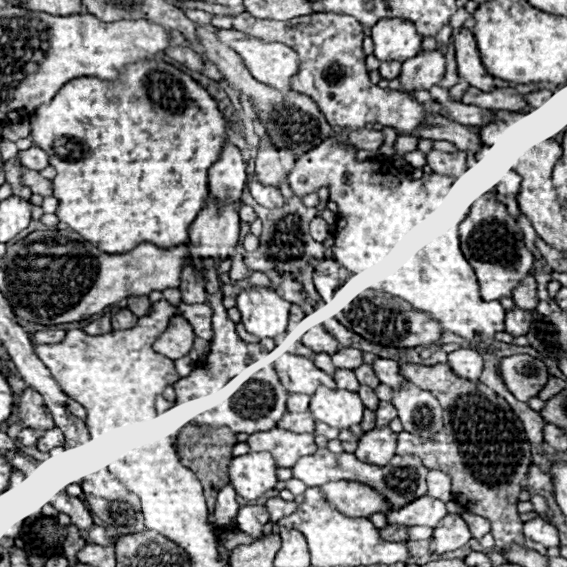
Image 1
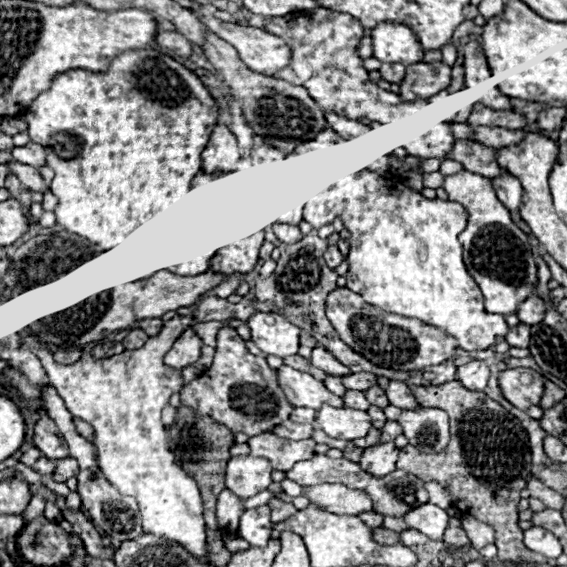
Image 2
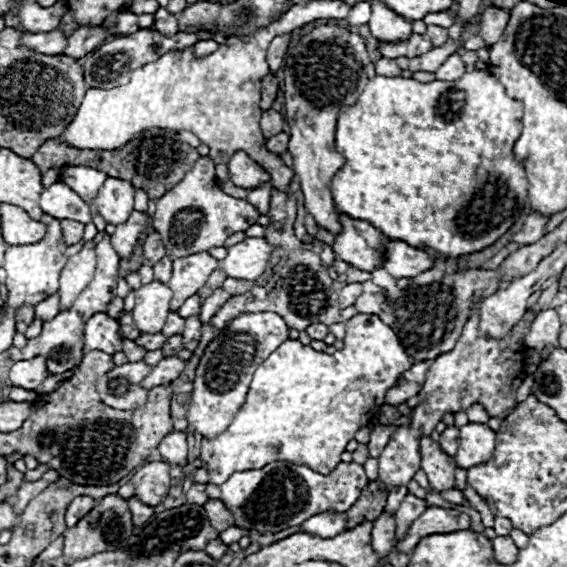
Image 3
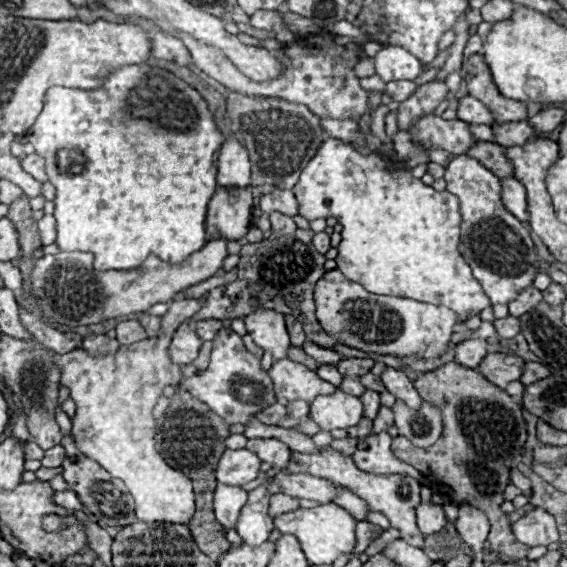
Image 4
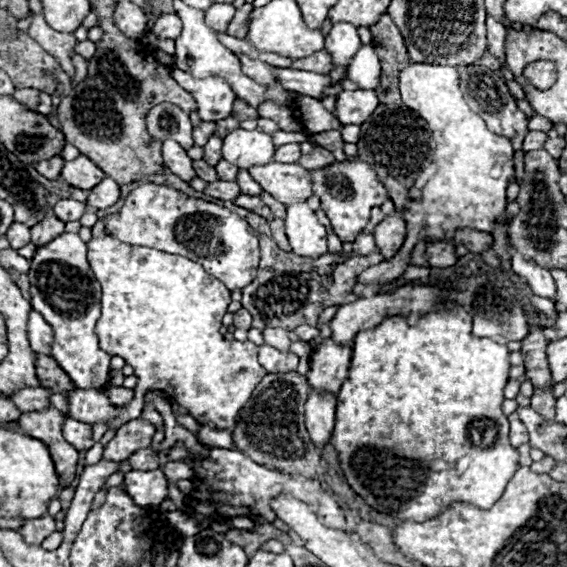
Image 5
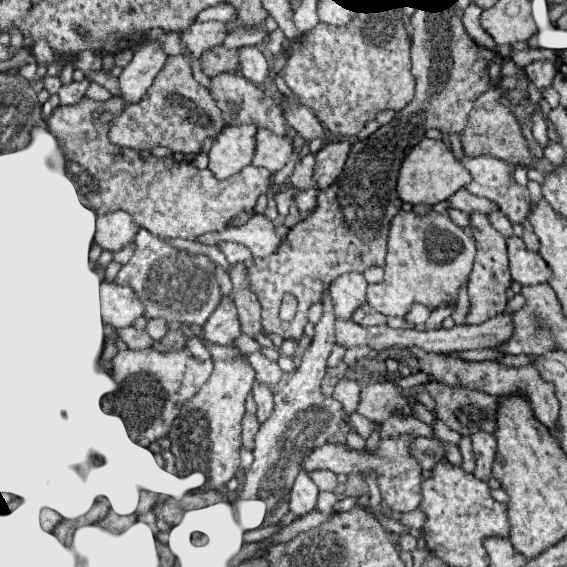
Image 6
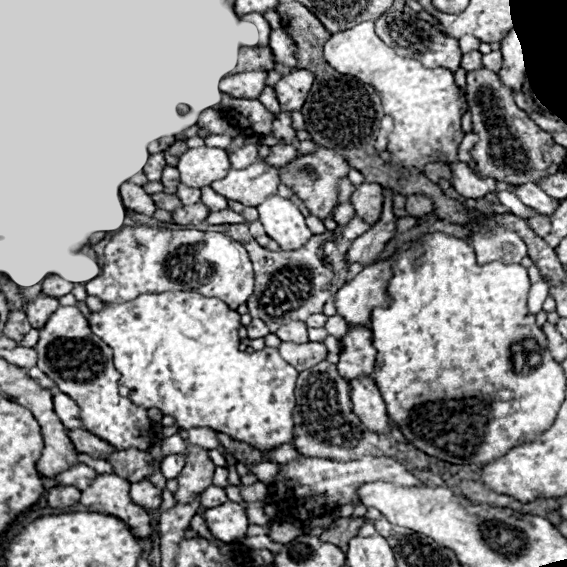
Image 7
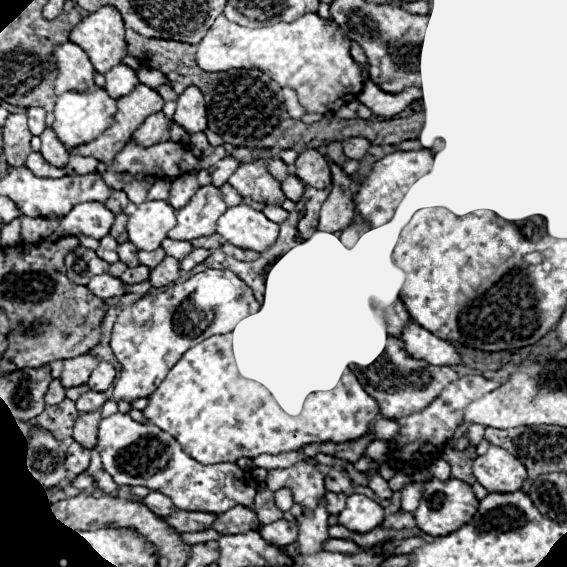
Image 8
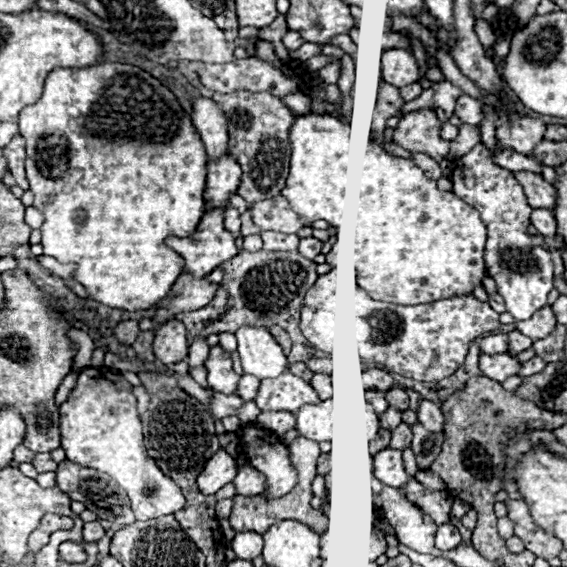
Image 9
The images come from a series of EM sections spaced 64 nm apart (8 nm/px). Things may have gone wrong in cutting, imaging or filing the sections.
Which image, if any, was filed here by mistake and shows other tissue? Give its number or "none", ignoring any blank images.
6

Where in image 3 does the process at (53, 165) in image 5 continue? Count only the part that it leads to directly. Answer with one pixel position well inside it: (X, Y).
(140, 514)

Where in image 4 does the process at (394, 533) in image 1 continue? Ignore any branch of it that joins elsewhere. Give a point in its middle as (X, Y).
(366, 534)

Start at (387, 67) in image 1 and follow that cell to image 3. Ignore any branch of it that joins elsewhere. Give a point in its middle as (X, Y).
(448, 441)

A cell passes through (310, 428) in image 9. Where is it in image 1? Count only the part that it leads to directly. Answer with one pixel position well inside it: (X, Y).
(341, 409)

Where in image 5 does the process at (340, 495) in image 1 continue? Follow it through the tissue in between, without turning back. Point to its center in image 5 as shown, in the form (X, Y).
(311, 83)

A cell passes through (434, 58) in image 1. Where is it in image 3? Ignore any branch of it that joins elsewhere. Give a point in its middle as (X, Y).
(440, 469)

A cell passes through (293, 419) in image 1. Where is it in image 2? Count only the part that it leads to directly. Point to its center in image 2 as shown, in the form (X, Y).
(294, 431)

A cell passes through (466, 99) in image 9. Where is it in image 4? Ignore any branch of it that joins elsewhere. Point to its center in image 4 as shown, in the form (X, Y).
(470, 109)

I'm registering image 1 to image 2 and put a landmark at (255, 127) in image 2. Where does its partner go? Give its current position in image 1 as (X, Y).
(259, 139)

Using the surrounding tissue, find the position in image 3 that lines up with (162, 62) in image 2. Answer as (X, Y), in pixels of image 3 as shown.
(507, 219)

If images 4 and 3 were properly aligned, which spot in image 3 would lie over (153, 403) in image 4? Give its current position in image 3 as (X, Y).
(196, 130)

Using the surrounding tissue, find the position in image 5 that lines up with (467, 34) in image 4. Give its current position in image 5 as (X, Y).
(70, 508)

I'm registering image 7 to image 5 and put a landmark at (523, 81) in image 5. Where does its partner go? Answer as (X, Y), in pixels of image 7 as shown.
(439, 11)

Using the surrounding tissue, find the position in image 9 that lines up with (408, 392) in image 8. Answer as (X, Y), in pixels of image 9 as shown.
(263, 118)

